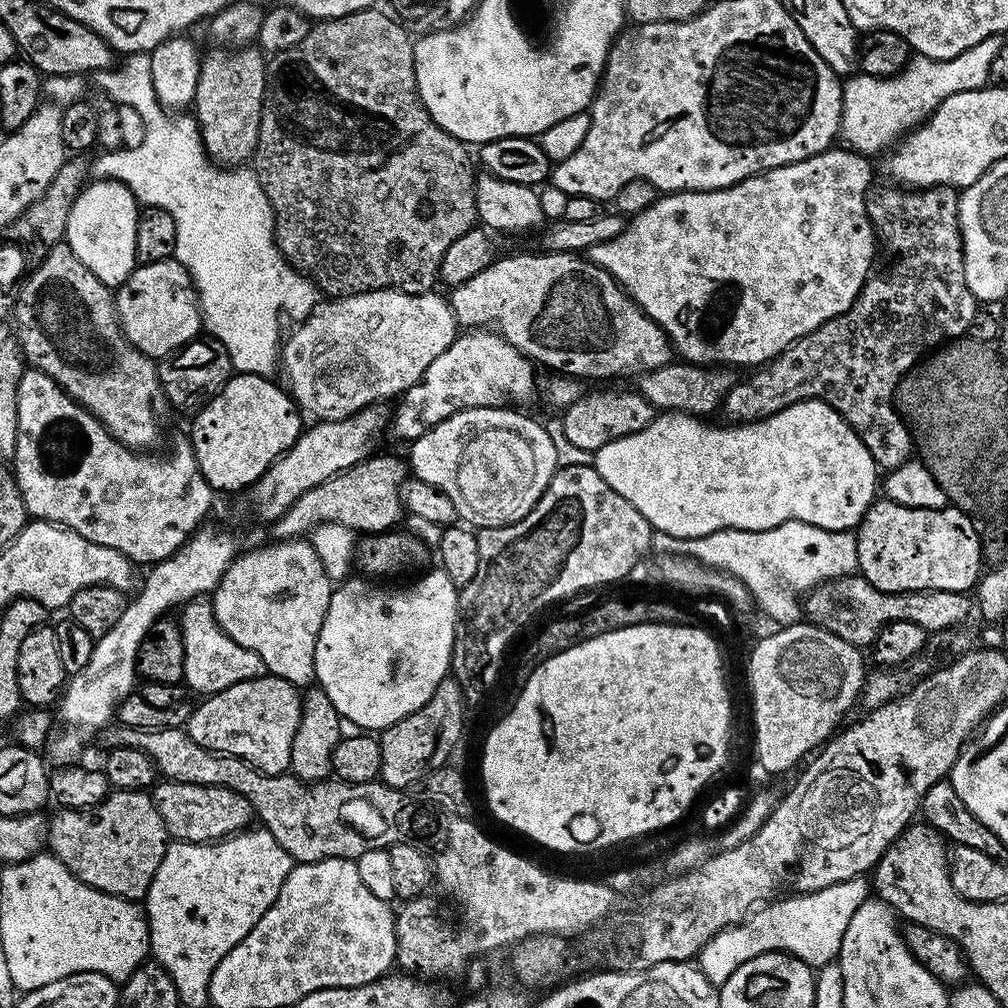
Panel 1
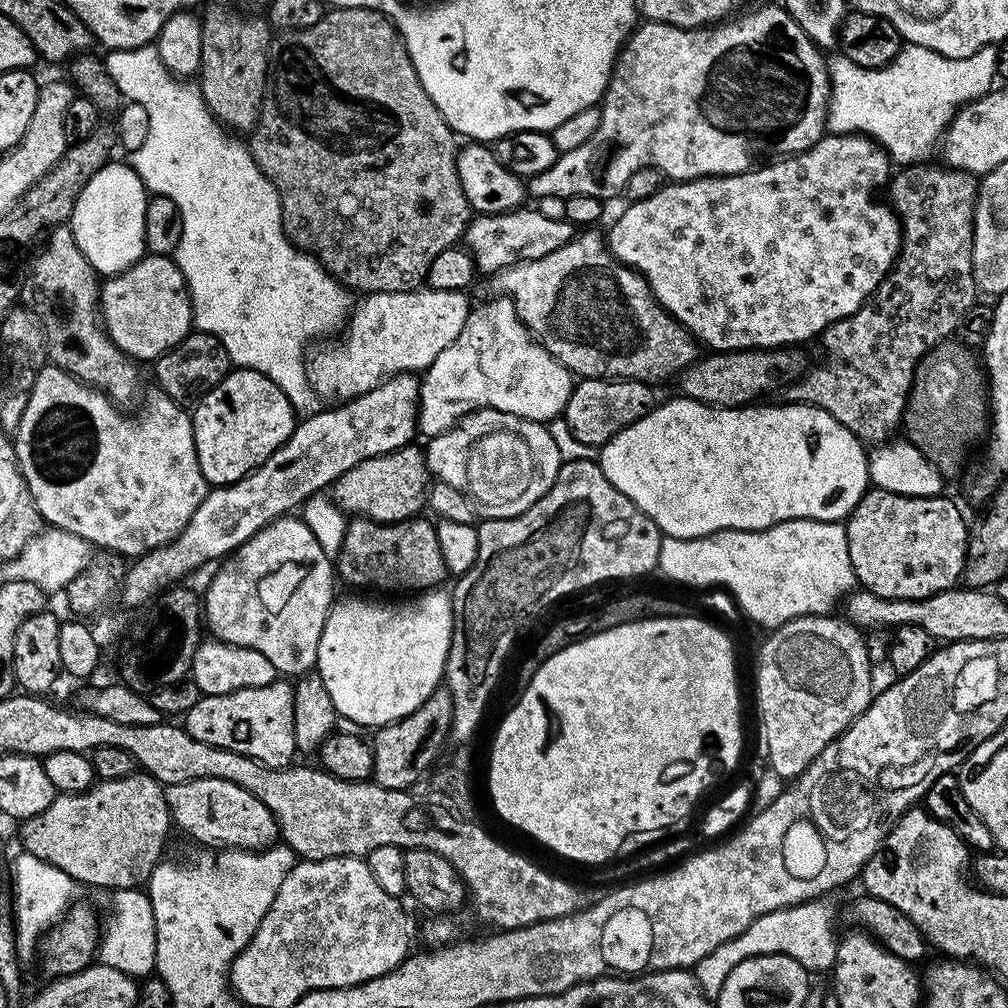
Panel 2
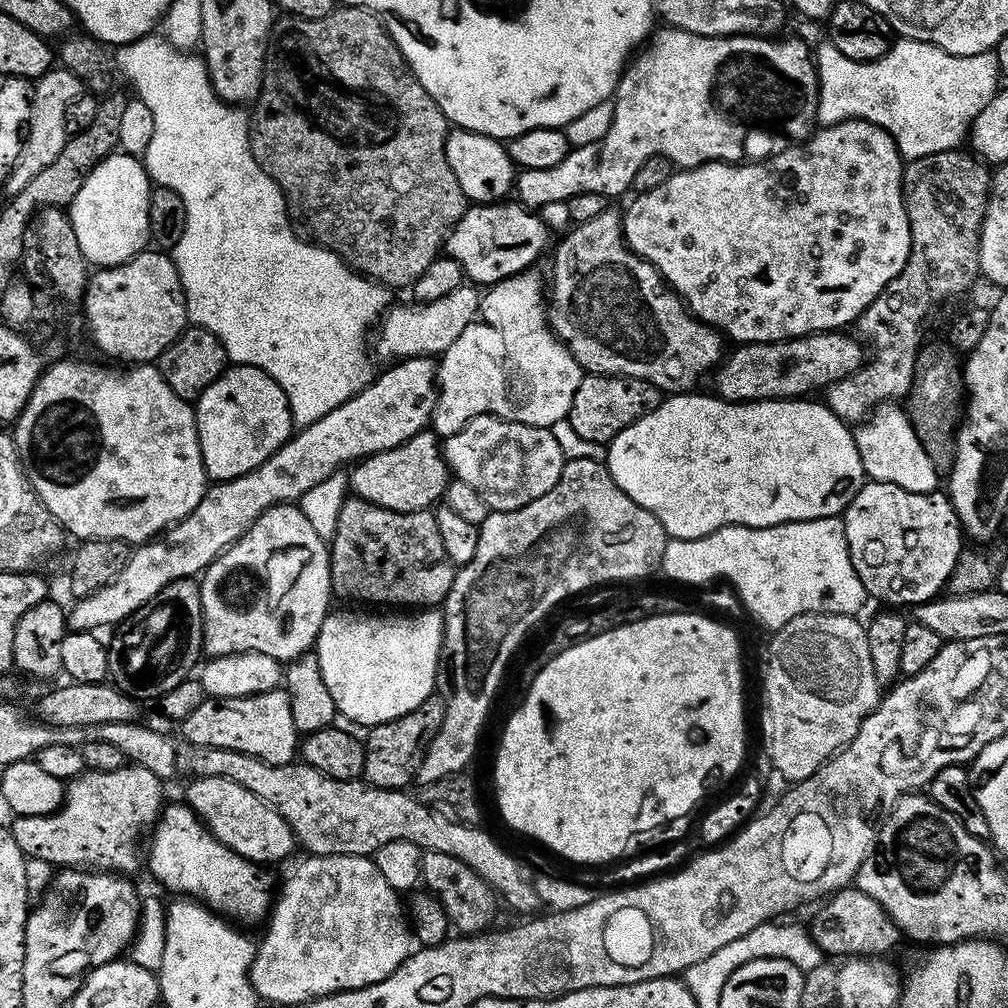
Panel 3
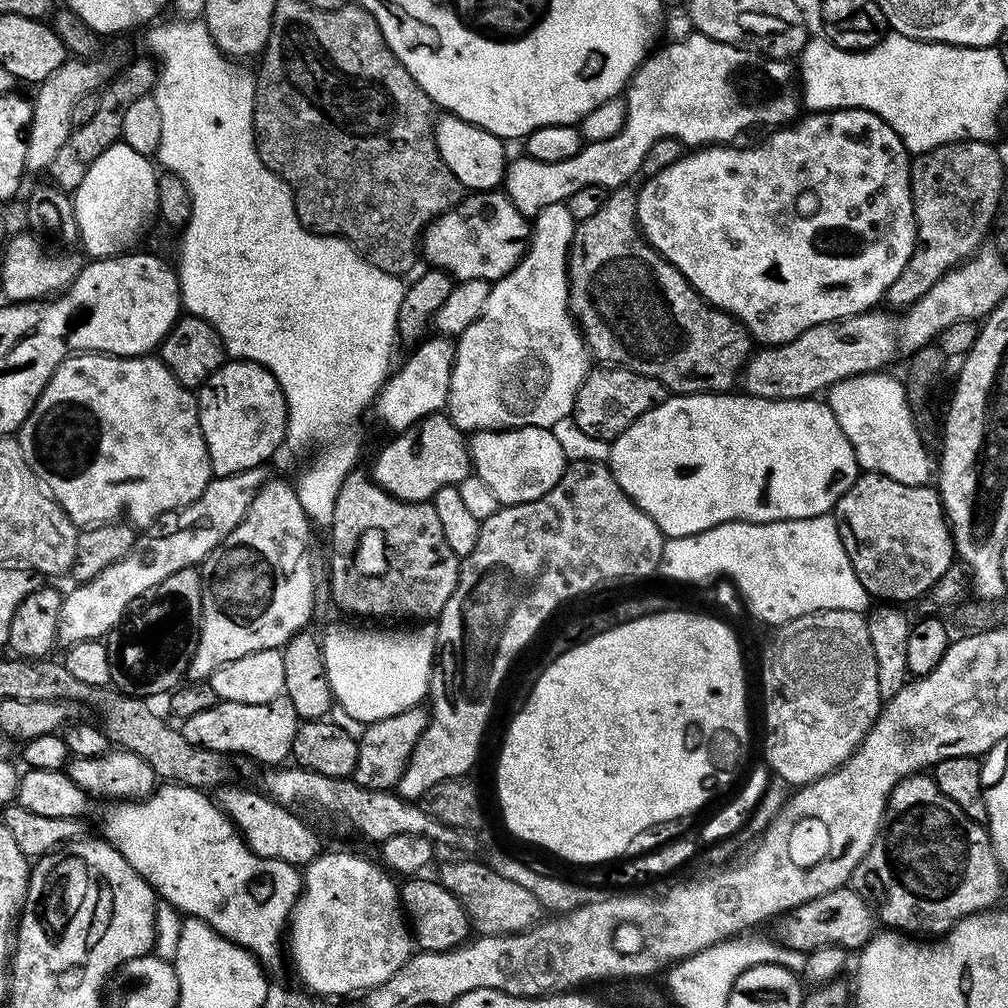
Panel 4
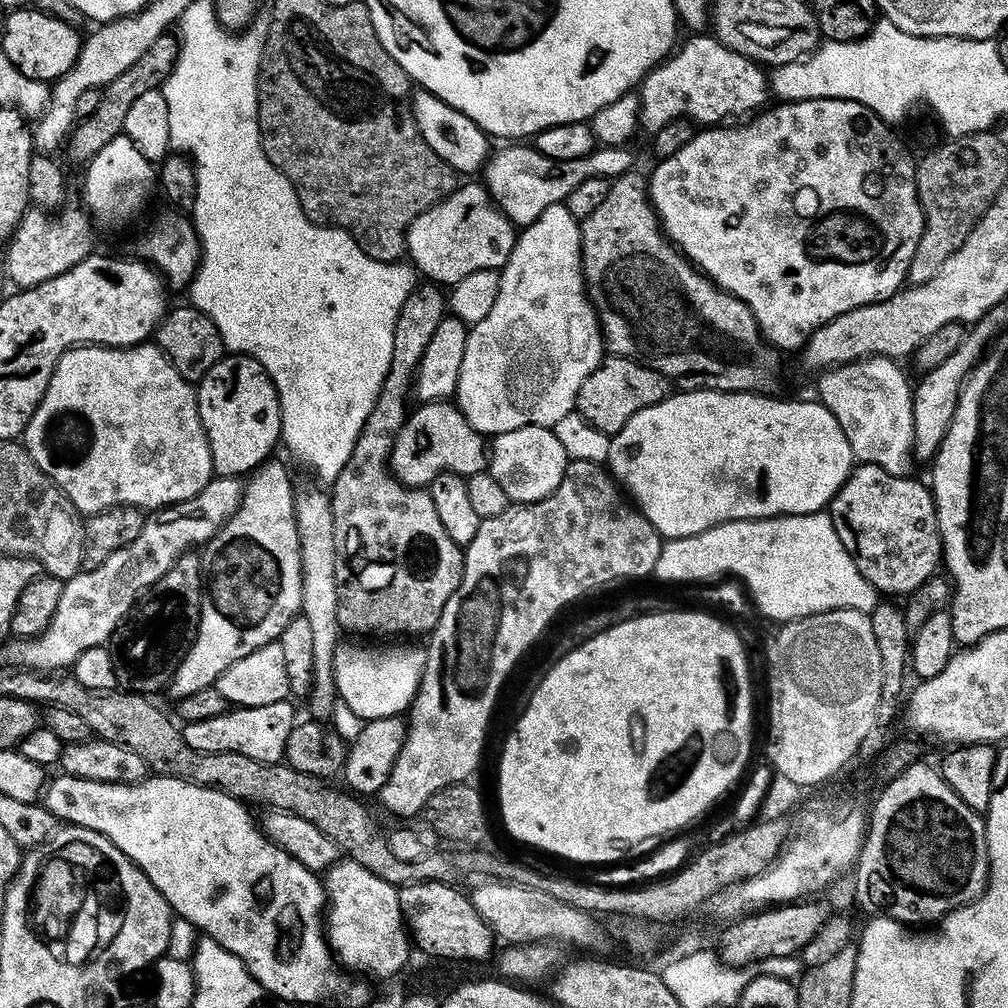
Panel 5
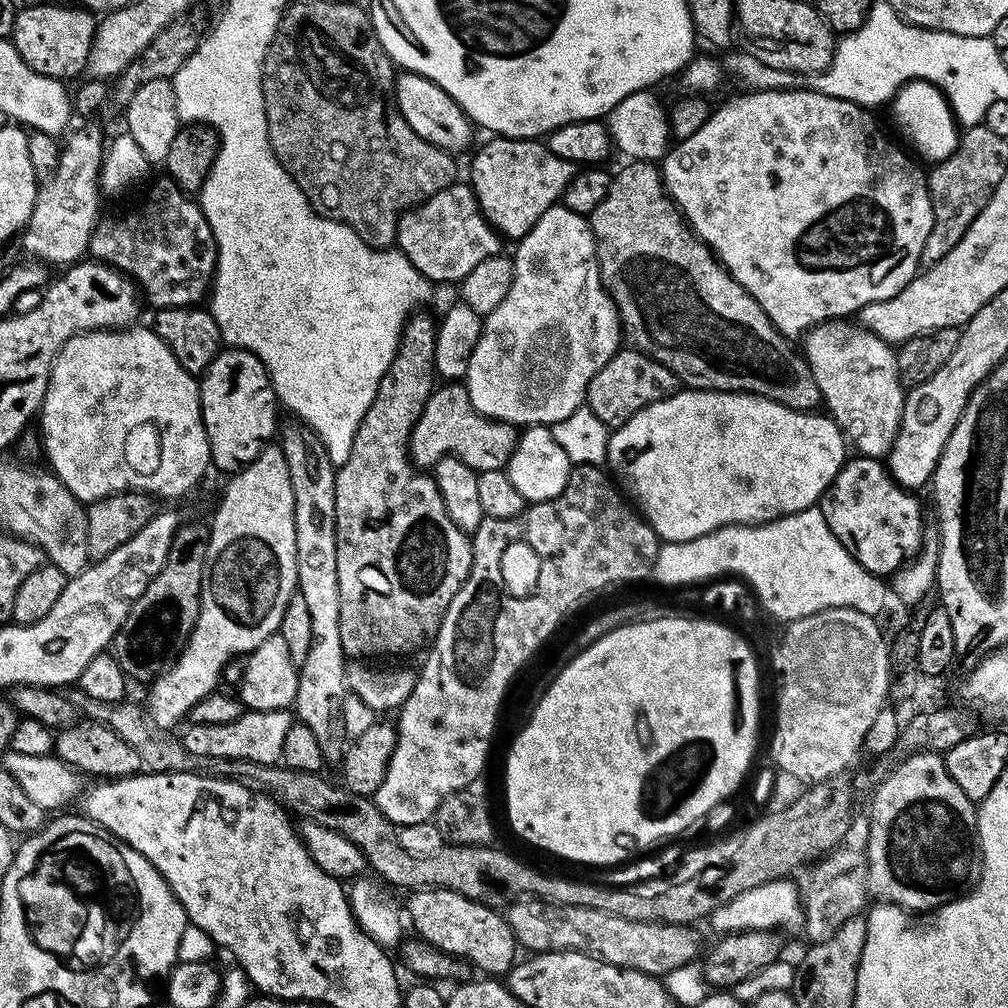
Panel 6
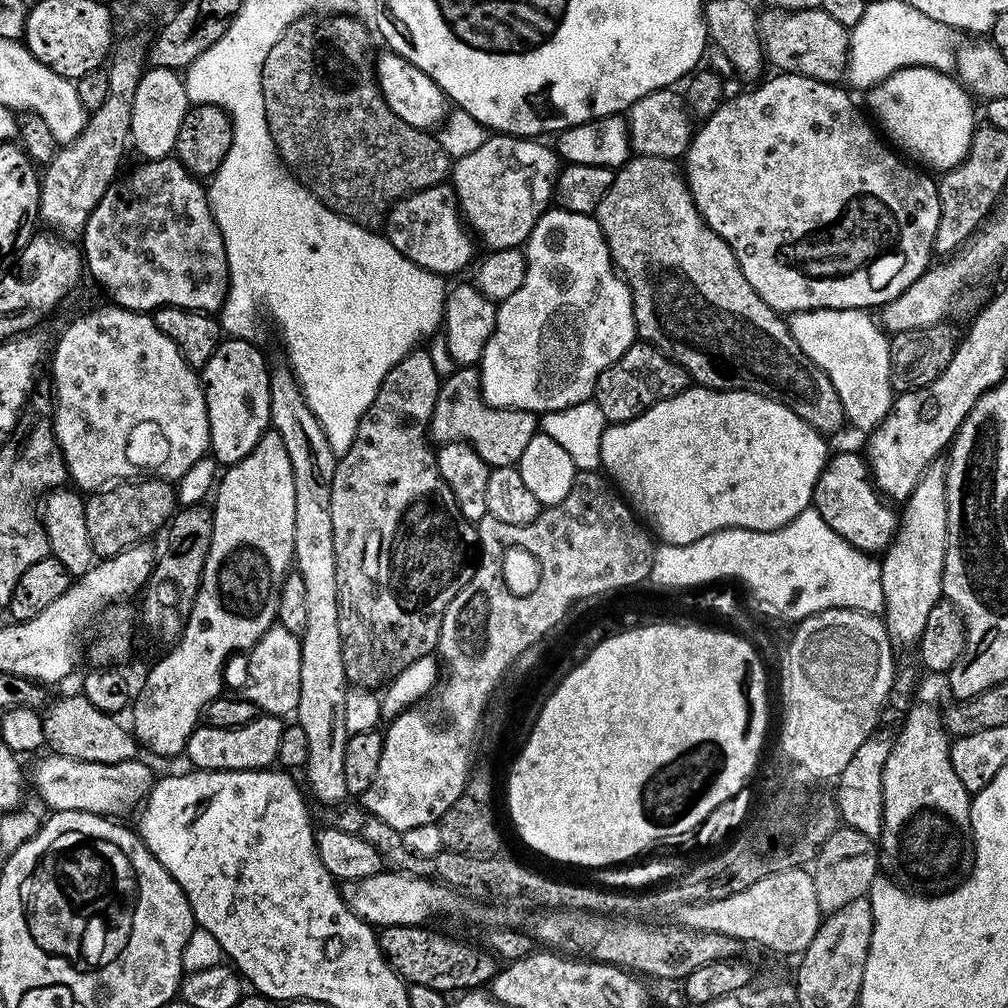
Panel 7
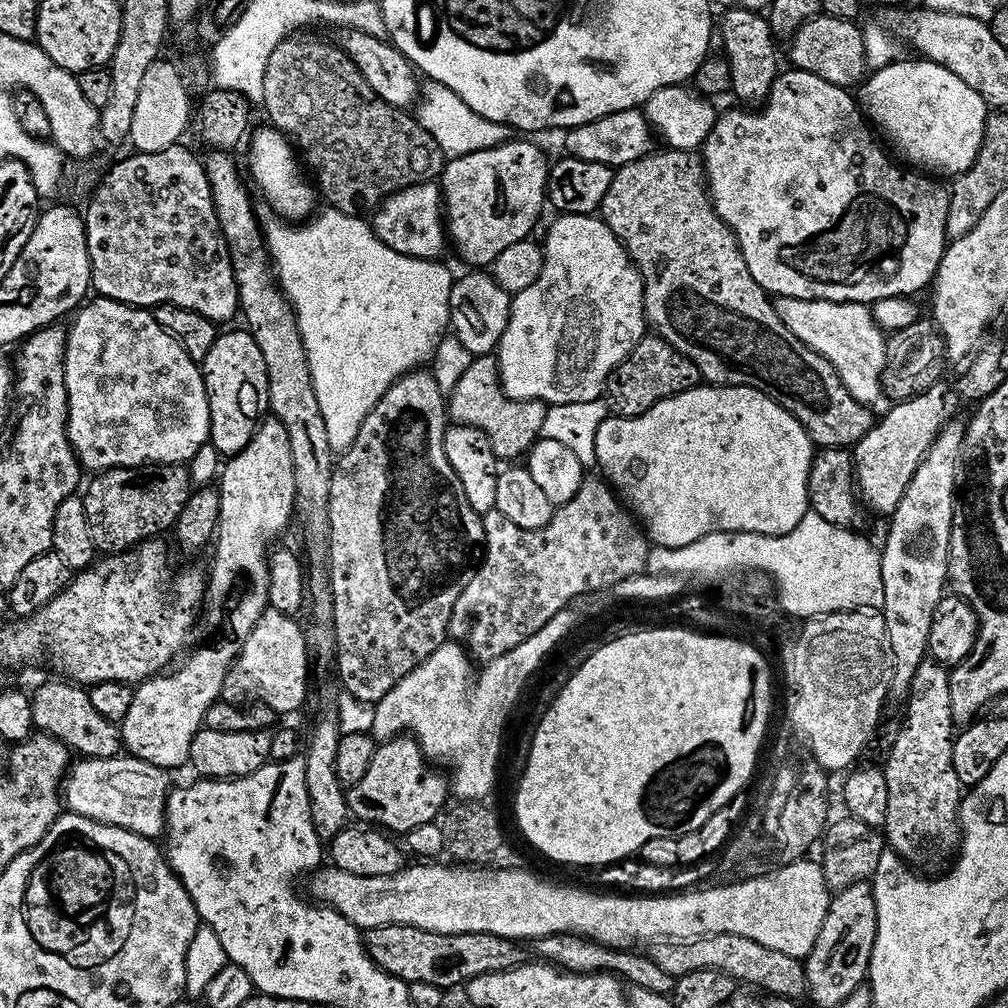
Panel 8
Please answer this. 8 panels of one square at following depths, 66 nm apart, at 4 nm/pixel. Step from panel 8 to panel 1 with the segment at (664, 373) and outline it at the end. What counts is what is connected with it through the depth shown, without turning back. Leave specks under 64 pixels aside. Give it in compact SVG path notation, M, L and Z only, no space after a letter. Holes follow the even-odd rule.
M604 388L601 392L585 391L569 408L563 409L562 430L566 430L566 439L572 445L595 454L602 446L618 442L618 438L638 434L638 430L650 426L657 415L658 409L639 390L615 392L612 388Z

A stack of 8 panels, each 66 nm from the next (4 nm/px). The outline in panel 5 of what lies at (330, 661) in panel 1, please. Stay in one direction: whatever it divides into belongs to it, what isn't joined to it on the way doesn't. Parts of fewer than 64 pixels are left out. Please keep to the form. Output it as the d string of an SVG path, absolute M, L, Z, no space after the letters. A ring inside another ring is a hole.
M346 644L336 649L335 674L339 699L344 700L364 721L407 713L424 673L427 651L423 647L359 648L356 644Z

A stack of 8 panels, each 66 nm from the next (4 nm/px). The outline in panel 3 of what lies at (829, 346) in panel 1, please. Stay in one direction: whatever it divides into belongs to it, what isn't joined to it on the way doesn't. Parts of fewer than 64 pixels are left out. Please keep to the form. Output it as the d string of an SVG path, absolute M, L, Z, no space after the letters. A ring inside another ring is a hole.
M960 148L905 163L904 205L910 222L910 254L906 266L854 322L859 339L870 349L870 358L854 374L828 385L826 403L839 420L859 421L876 405L899 401L912 391L912 377L918 367L916 355L921 355L925 339L924 319L939 304L962 295L980 276L980 231L992 189L992 173L979 156Z

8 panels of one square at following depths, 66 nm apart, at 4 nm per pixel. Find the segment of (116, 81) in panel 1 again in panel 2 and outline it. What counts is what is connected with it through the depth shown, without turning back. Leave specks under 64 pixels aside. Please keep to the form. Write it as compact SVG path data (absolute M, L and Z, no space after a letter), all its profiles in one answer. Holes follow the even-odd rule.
M143 44L141 48L118 48L109 51L107 55L103 57L105 68L109 72L110 78L114 80L114 85L118 86L123 99L134 104L146 106L146 118L150 118L150 134L146 134L146 142L142 142L142 146L138 146L138 150L130 153L130 166L140 175L145 189L149 193L170 198L175 202L182 214L182 238L176 247L174 259L186 278L188 293L192 296L193 325L199 331L211 336L217 336L222 342L222 346L226 346L226 354L232 359L235 367L258 370L262 374L266 374L266 378L270 378L270 382L274 382L280 387L282 394L286 394L286 398L292 404L292 409L295 412L298 414L311 414L317 411L321 407L322 400L310 386L308 375L304 369L306 349L313 342L319 341L321 338L331 337L345 327L346 321L354 308L353 293L345 288L344 285L339 284L315 256L311 256L309 252L300 251L289 240L284 233L282 206L280 205L278 190L268 181L266 174L262 174L260 167L256 165L256 160L252 156L249 145L245 141L243 144L242 141L235 140L235 138L240 138L229 134L224 125L212 115L211 110L204 104L202 94L195 83L185 82L183 79L173 76L168 71L168 67L160 61L158 50L152 44Z

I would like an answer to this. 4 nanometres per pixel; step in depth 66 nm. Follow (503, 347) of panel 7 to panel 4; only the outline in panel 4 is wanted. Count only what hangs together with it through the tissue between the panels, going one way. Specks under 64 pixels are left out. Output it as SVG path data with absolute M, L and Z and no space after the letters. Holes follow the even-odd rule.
M567 203L546 206L545 210L534 217L532 234L528 242L528 249L523 258L510 270L510 274L503 276L489 287L488 297L484 313L474 321L471 326L460 333L455 341L456 357L450 374L450 394L448 395L448 407L446 415L454 422L454 426L471 434L481 430L507 430L510 428L553 428L559 420L571 417L574 398L578 394L578 386L588 377L590 371L590 353L584 342L584 335L580 332L579 323L570 311L570 285L568 282L568 253L572 247L572 239L576 233L577 221L570 218L570 210Z

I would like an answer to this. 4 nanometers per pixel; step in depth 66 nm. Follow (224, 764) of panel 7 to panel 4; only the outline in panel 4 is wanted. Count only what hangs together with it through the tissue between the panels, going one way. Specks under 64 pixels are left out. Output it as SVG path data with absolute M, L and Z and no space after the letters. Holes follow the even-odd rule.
M282 695L270 702L257 704L221 700L210 706L210 710L202 710L201 713L183 720L179 730L186 742L199 748L209 748L233 757L249 756L260 764L268 764L264 766L280 766L291 757L297 723L294 706L287 696Z

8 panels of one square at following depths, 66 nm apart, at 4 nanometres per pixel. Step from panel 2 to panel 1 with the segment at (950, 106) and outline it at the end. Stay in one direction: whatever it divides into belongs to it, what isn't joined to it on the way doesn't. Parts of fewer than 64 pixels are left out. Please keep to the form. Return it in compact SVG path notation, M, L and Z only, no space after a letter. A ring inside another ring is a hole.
M1003 35L991 36L978 42L978 46L958 54L958 58L949 60L913 55L897 76L849 75L842 84L844 97L840 119L843 139L848 139L845 140L847 147L861 154L891 149L901 137L923 124L935 108L950 98L950 94L985 87L990 74L990 58L1006 47L1004 39Z

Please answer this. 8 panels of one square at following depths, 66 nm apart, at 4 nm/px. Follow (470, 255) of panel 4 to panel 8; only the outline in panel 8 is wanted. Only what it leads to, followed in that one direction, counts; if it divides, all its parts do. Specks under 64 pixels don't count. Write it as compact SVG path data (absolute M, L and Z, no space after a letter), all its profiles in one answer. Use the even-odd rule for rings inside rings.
M436 182L406 186L390 194L371 213L370 223L374 235L386 242L390 250L398 250L398 254L419 260L436 260L444 244L446 248L444 201L440 195L440 185Z

